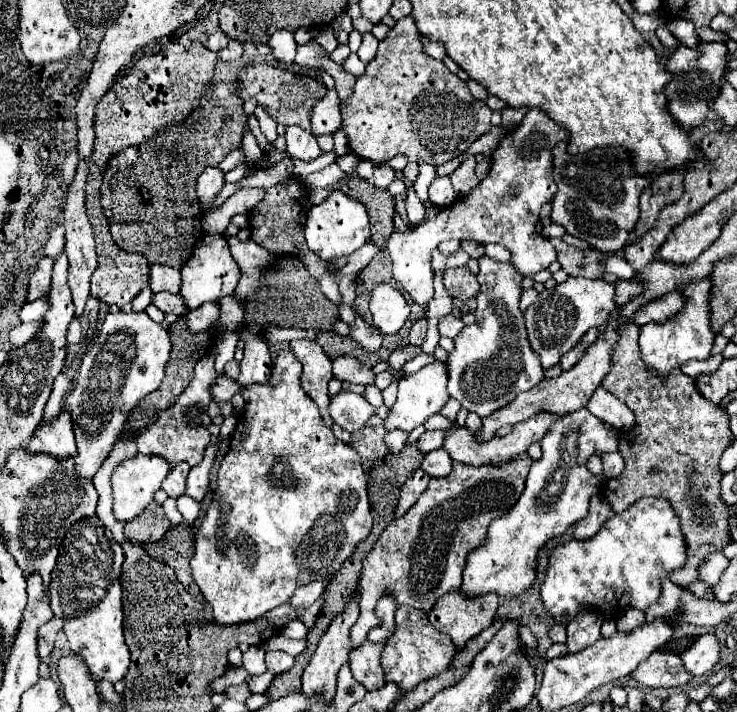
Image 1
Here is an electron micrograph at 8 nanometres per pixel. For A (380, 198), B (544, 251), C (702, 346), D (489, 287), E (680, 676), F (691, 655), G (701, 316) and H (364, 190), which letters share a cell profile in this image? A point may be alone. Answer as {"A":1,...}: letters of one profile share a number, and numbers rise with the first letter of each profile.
{"A":1,"B":2,"C":3,"D":4,"E":5,"F":6,"G":3,"H":1}

